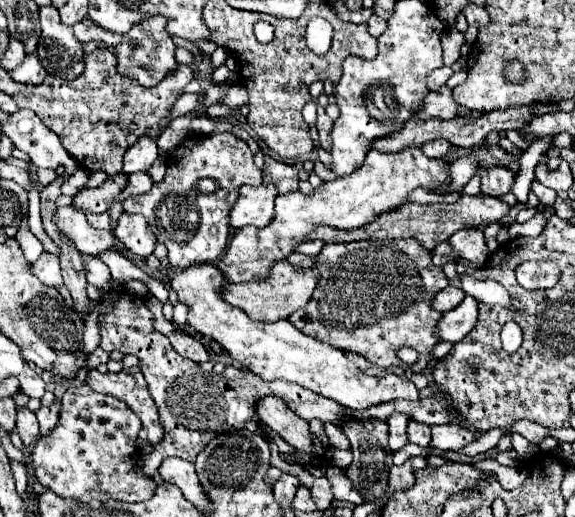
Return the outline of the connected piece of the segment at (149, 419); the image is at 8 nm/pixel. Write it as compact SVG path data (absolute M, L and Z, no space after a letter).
M140 367L122 369L120 373L98 373L92 369L86 383L98 391L124 401L142 421L142 433L138 433L136 447L142 451L144 445L158 445L164 439L164 425L158 415L158 407L146 389L146 381Z

